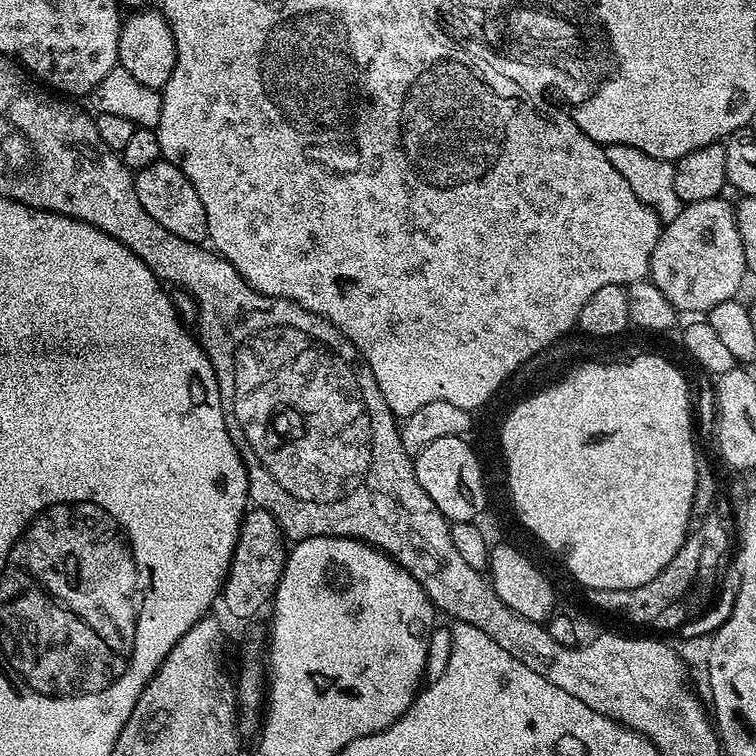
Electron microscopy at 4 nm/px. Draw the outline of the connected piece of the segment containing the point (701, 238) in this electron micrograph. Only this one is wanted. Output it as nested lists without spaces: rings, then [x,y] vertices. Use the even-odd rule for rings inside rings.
[[[720,196],[683,205],[680,213],[663,225],[648,262],[648,271],[652,284],[680,314],[706,314],[718,306],[718,302],[733,299],[748,272],[746,254],[742,254],[742,234],[738,234],[736,225],[735,207]]]

